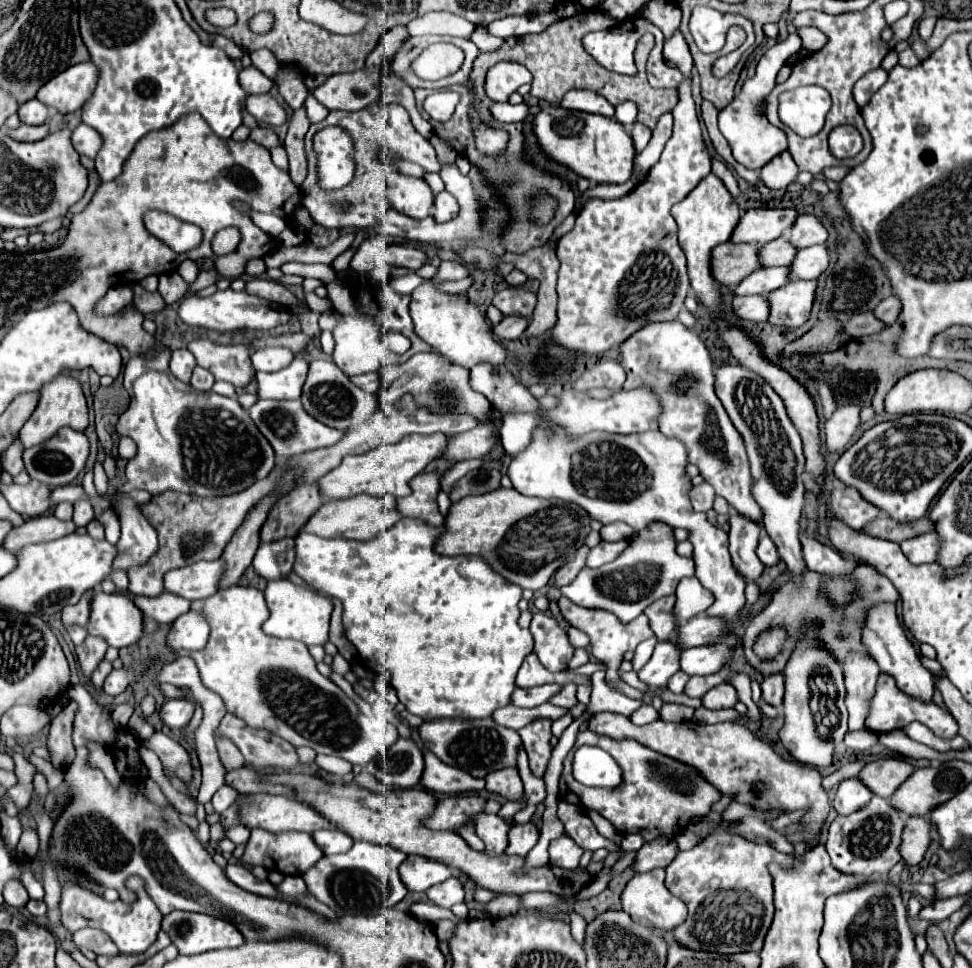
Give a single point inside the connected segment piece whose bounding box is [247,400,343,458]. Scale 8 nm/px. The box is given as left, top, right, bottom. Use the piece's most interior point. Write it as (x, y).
(291, 431)

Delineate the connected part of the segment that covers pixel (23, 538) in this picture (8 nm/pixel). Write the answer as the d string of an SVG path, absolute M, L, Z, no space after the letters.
M41 514L41 516L29 518L19 528L13 528L13 532L9 534L9 540L5 540L3 546L13 552L19 552L27 544L49 542L49 540L67 536L75 530L77 530L77 526L73 520L63 522L63 520L57 520L53 514Z

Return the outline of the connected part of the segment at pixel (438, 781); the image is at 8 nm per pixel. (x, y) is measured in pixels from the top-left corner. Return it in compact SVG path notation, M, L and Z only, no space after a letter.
M423 748L425 770L421 776L421 786L429 792L441 794L461 794L461 792L479 792L485 788L483 778L473 778L469 772L461 772L459 768L441 764L433 752Z

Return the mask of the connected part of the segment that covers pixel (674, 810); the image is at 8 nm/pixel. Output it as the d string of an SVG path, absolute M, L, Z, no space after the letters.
M581 730L577 734L575 744L595 744L605 748L615 762L623 770L623 784L615 790L607 788L589 788L579 784L571 776L571 752L563 762L563 772L559 780L559 796L569 800L571 804L581 804L583 808L597 810L603 818L607 818L617 832L625 834L639 834L643 836L645 844L663 838L675 836L687 828L687 818L705 818L711 812L711 806L721 800L721 792L709 784L693 766L663 756L637 744L635 740L611 740L607 736L597 736L589 730Z

